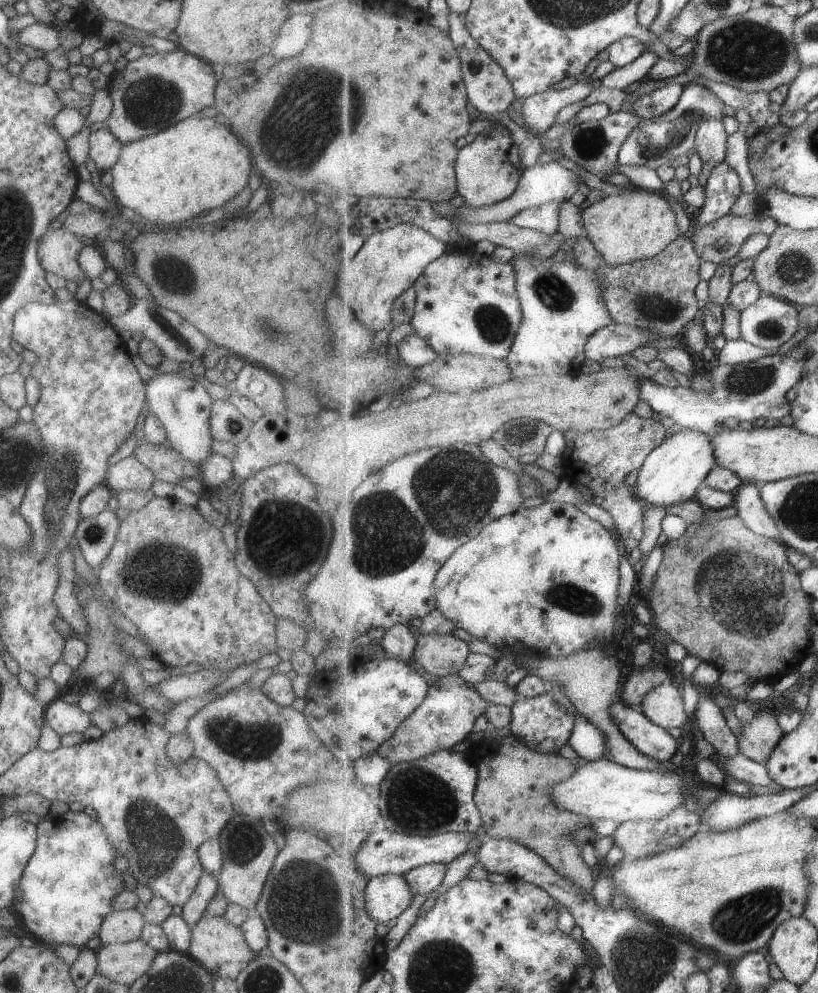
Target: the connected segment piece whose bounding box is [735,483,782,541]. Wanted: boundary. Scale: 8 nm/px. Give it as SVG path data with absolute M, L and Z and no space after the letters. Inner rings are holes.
M754 483L743 484L736 495L735 507L750 528L758 534L782 541L782 531L768 510L761 486Z

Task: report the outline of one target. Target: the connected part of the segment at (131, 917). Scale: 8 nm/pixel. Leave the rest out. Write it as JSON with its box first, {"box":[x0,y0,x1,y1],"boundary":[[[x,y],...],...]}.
{"box":[99,909,146,946],"boundary":[[[137,909],[114,910],[102,921],[99,937],[103,946],[127,943],[141,938],[146,923],[145,916]]]}

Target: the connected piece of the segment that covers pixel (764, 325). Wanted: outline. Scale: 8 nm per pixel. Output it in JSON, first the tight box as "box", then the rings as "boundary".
{"box":[741,294,801,349],"boundary":[[[763,294],[743,310],[741,338],[765,349],[778,349],[801,327],[800,308],[794,301]]]}

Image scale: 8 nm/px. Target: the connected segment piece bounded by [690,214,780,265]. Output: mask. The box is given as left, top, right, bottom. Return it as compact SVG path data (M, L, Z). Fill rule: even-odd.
M726 215L719 221L691 230L698 254L704 261L726 263L756 234L773 235L780 226L778 220L767 215Z

